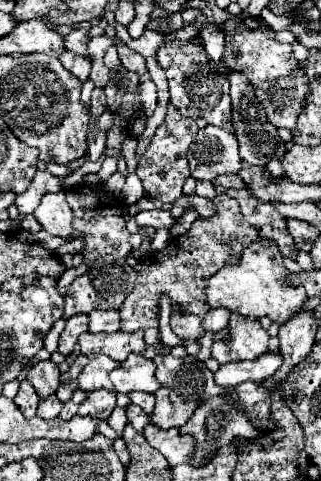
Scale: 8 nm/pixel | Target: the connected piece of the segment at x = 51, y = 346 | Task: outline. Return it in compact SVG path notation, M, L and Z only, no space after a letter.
M60 318L60 320L52 326L52 330L46 334L46 338L44 338L44 348L46 348L48 352L54 352L54 350L58 348L58 338L60 338L62 330L64 330L64 320Z

